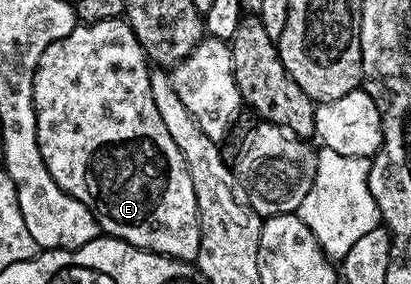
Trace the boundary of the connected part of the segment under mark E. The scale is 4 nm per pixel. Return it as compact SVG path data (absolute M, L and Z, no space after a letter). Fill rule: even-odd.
M127 19L78 26L42 54L34 74L36 137L58 186L96 215L101 233L158 255L195 262L200 249L200 215L194 182L182 150L170 138L154 104L150 61Z

